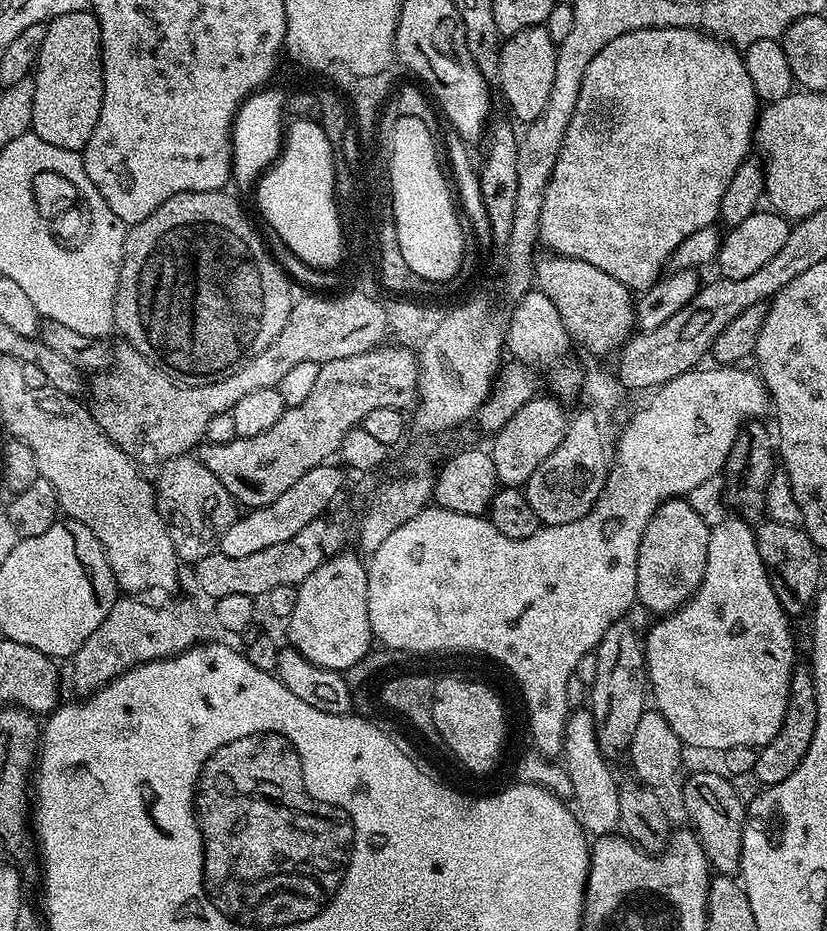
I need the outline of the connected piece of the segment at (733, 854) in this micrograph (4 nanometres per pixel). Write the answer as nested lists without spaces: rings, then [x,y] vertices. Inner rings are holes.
[[[696,772],[685,782],[684,812],[692,819],[691,831],[700,840],[711,871],[722,876],[732,876],[740,870],[746,804],[738,798],[731,779],[717,772]]]

